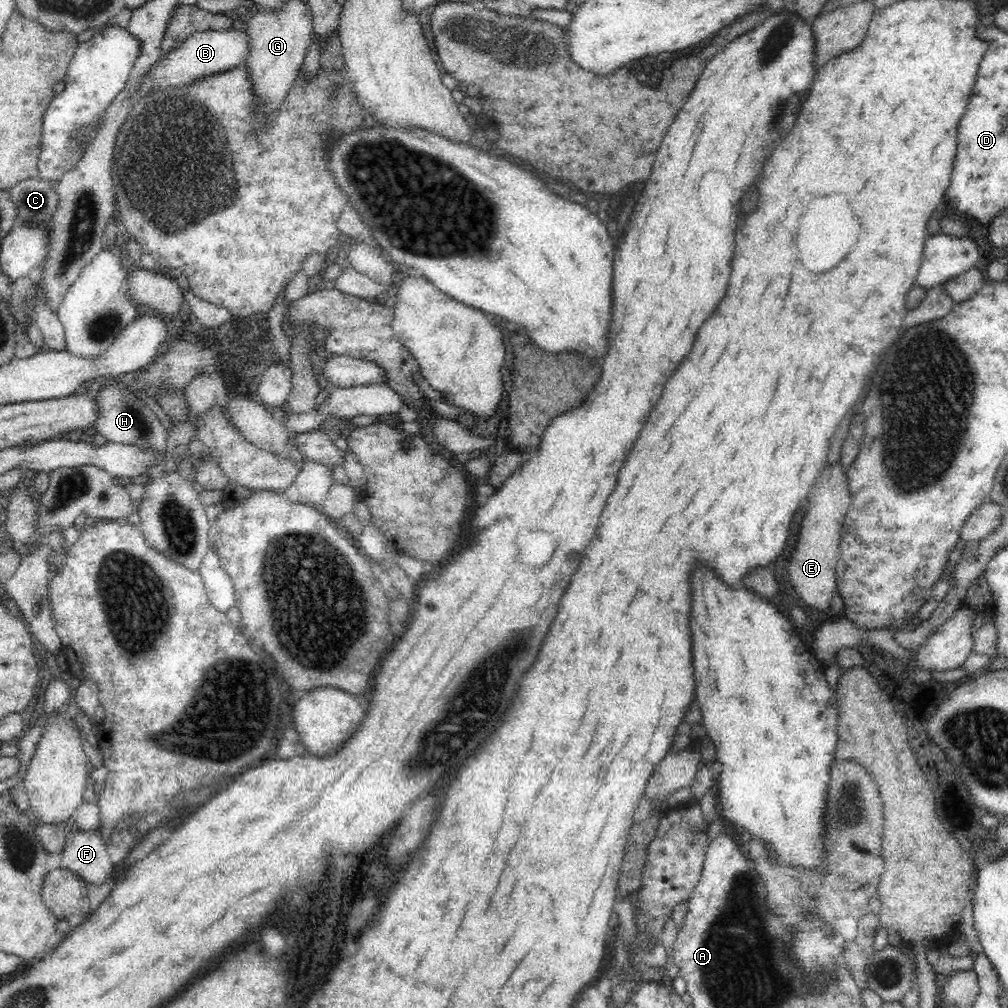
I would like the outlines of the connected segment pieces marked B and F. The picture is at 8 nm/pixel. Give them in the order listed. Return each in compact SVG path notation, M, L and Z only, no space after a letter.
M230 28L227 31L206 31L190 35L178 48L170 51L157 62L151 73L142 83L144 93L153 92L155 89L164 89L166 86L186 86L204 76L218 74L224 70L236 68L244 63L248 54L248 35Z
M72 826L67 831L66 850L62 854L61 866L78 875L86 886L100 886L112 877L115 864L107 852L108 843L104 842L97 830L76 830Z

